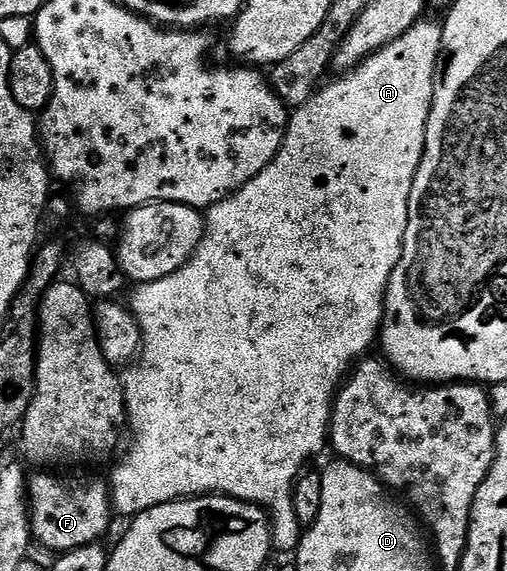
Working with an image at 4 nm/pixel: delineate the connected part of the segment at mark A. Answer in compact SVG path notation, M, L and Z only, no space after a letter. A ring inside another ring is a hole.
M424 19L416 23L409 31L405 31L398 39L388 43L383 49L377 50L363 64L358 65L354 71L348 72L340 81L335 81L332 85L324 84L322 88L316 92L314 97L310 97L307 102L298 106L290 114L287 122L287 127L283 135L283 146L279 149L279 154L272 159L269 167L265 167L265 171L261 171L261 175L257 175L249 183L245 183L245 187L241 187L236 193L231 194L223 201L218 201L216 205L210 206L205 213L205 228L203 238L197 247L197 251L191 256L190 261L181 266L177 271L173 271L173 275L165 275L165 279L157 279L156 281L144 281L138 286L139 289L132 295L129 300L129 308L134 313L139 321L139 330L143 333L143 347L141 356L126 370L127 374L122 374L121 384L125 390L125 400L127 403L127 420L129 422L129 445L131 441L131 450L127 453L127 458L120 463L115 469L115 474L109 477L111 486L111 503L116 514L119 513L126 519L134 519L140 513L149 511L158 505L164 505L170 501L181 501L189 497L201 497L204 495L222 495L225 497L235 497L238 501L249 501L252 505L262 505L264 509L269 511L269 520L271 523L271 531L273 534L273 545L276 550L279 549L288 555L294 554L299 548L299 539L301 536L301 526L297 519L297 511L293 511L293 499L291 492L295 489L295 481L299 474L304 472L307 460L314 453L319 453L329 441L329 428L331 426L331 407L335 399L336 393L339 391L339 386L344 384L345 378L350 374L353 366L364 356L363 353L371 344L376 344L377 338L381 333L381 326L385 320L385 310L383 304L387 298L387 288L391 282L393 271L397 267L397 263L401 259L401 251L405 243L405 227L409 223L409 195L413 191L413 179L417 175L417 167L423 158L423 148L425 147L425 135L427 134L427 120L429 119L429 111L433 103L433 91L435 90L435 74L441 65L441 50L443 48L443 26L437 20L430 21Z

